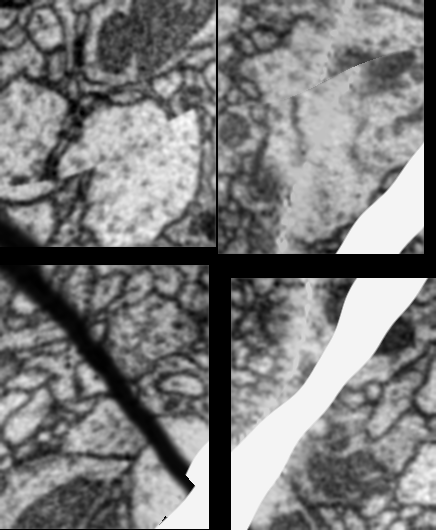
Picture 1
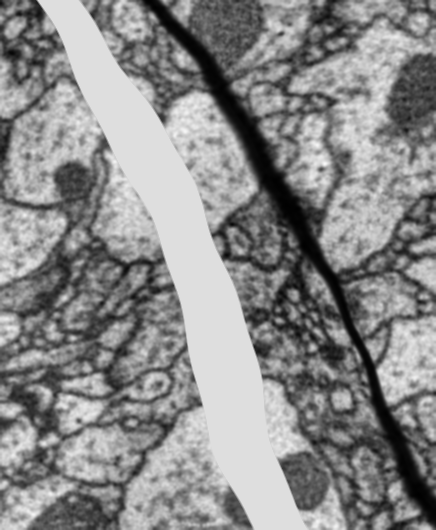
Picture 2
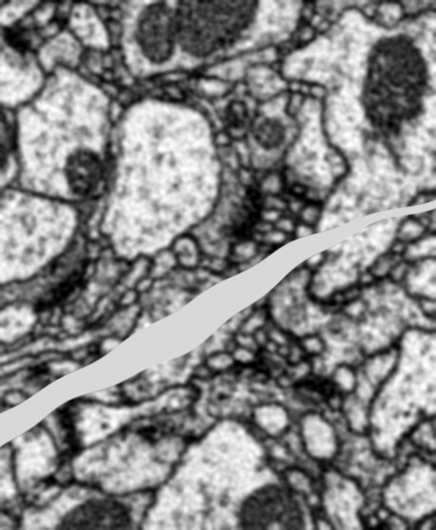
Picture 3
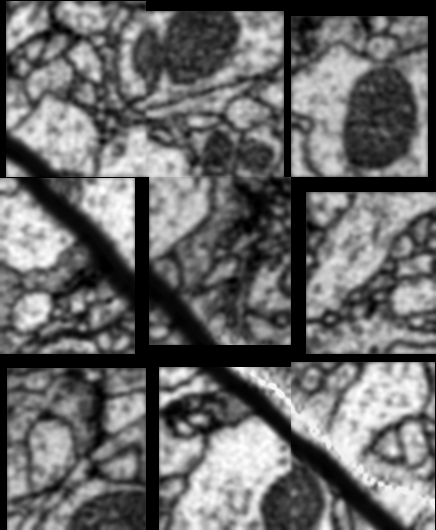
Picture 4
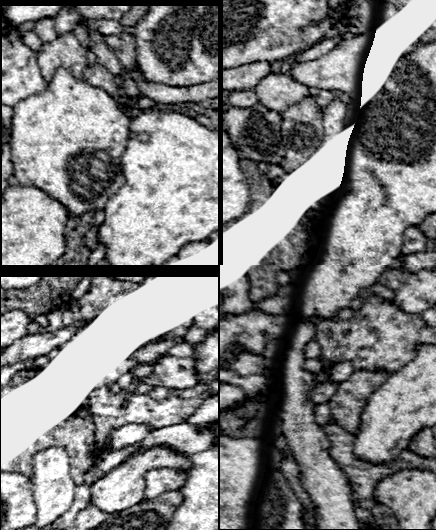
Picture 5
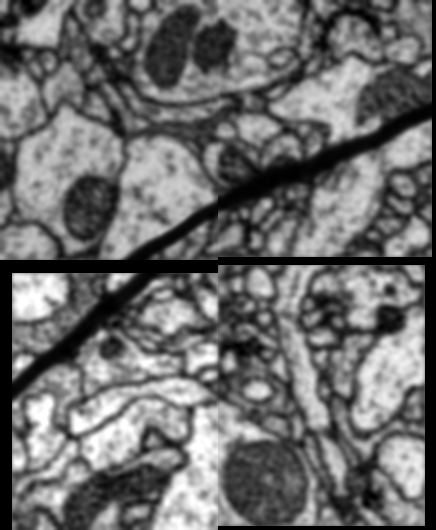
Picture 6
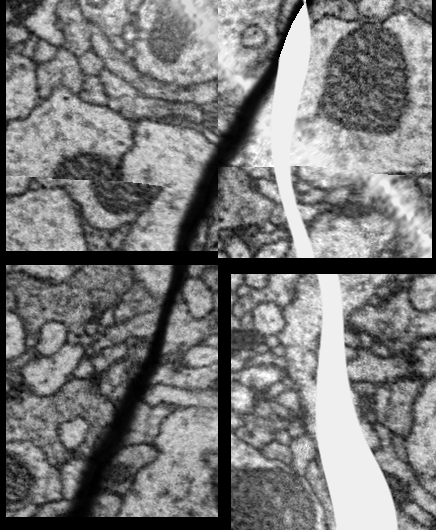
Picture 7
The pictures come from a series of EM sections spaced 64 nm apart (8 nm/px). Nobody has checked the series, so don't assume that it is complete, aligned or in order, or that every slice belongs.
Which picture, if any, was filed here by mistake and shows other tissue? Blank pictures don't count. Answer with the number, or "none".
none

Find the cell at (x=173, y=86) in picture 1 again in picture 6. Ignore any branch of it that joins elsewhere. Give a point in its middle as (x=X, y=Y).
(x=224, y=132)

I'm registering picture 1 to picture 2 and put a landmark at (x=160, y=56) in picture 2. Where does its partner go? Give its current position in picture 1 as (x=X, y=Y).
(x=74, y=71)

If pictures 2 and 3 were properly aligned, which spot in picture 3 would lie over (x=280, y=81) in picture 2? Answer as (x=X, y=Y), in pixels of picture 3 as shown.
(x=279, y=60)

